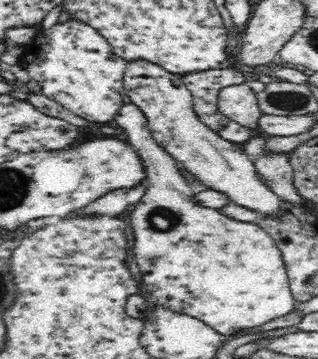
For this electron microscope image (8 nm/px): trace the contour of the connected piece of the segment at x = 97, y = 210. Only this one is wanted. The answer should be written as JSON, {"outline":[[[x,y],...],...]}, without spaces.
{"outline":[[[143,184],[139,188],[119,188],[109,192],[106,196],[91,202],[85,209],[75,211],[78,216],[119,216],[131,205],[137,205],[144,196],[146,188]]]}

